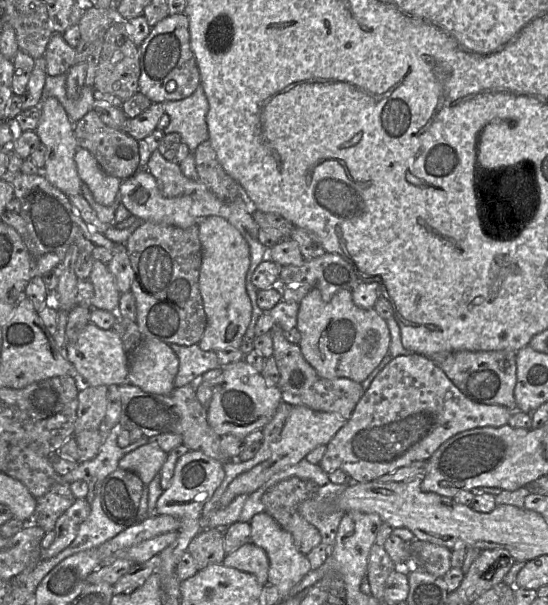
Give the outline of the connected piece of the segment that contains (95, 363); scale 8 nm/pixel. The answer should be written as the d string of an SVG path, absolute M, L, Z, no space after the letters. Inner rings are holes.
M89 323L75 342L65 345L63 353L85 385L118 387L121 384L129 383L127 378L130 354L124 350L120 335L112 329L104 330Z

